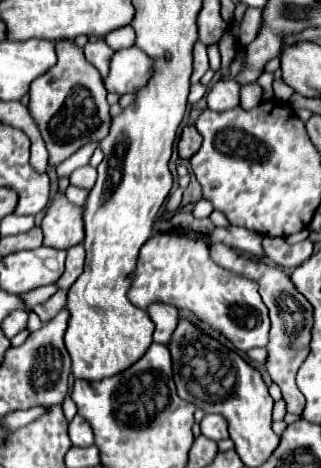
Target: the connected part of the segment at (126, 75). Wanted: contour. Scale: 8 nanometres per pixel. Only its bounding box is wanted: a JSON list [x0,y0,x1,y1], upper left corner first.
[104,46,152,92]

